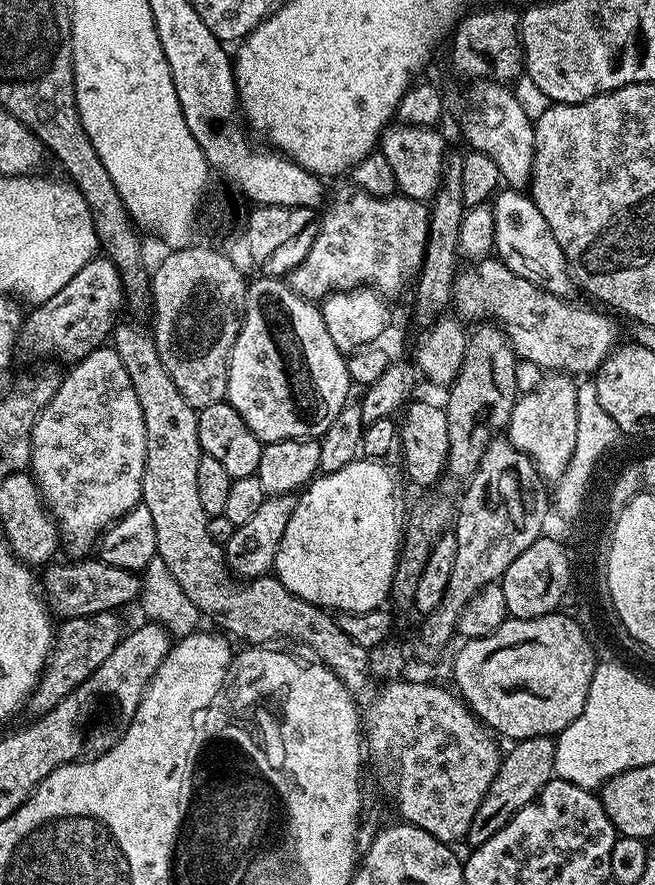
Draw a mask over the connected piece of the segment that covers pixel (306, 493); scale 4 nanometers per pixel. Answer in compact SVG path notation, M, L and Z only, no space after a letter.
M361 458L350 462L350 466L342 466L342 470L325 472L317 475L312 483L307 485L296 496L294 514L290 514L290 522L286 525L286 534L282 534L282 542L278 546L278 554L274 565L274 575L277 580L290 590L298 598L310 602L314 606L325 610L342 612L373 612L375 608L384 608L392 590L392 579L396 563L400 557L400 545L402 543L402 508L400 512L400 500L396 497L396 476L390 469L376 458Z

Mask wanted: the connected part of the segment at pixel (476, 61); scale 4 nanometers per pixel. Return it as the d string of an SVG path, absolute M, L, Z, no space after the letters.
M480 8L469 11L454 29L451 37L452 68L460 76L469 76L469 81L494 80L497 82L515 81L524 72L524 47L520 41L520 18L517 9Z

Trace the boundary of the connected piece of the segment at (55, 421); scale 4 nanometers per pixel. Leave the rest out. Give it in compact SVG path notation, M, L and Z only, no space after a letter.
M111 346L95 348L90 354L86 354L86 358L75 361L69 368L72 369L69 372L67 369L54 398L50 398L50 402L40 411L34 422L30 474L35 478L36 485L40 488L40 497L48 505L48 510L55 518L56 525L60 527L63 547L65 549L68 547L73 552L73 557L84 558L91 553L88 552L91 548L93 551L97 547L100 534L108 525L113 524L118 518L122 518L135 504L141 503L144 494L142 490L144 467L146 466L146 426L144 425L142 406L138 402L138 394L134 394L134 382L130 382L130 374L126 374L126 366L122 366L122 358L118 358L115 348Z

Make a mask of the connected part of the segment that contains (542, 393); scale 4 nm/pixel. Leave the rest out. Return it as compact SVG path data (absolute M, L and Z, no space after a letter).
M548 374L533 392L525 392L519 397L508 419L506 439L522 454L532 459L541 481L555 482L566 470L570 454L574 452L574 442L578 439L578 384L568 374Z

